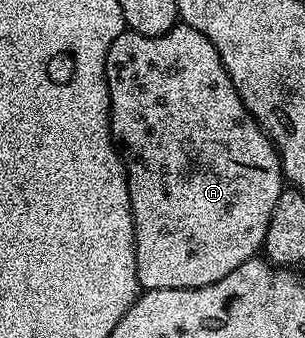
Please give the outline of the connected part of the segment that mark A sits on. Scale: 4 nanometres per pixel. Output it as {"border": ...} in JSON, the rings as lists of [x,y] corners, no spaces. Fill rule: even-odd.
{"border":[[[180,22],[171,30],[167,30],[167,34],[162,36],[144,36],[138,32],[130,32],[128,30],[121,32],[119,38],[115,38],[115,42],[111,42],[111,50],[107,50],[105,86],[107,89],[107,128],[113,137],[113,143],[116,144],[117,150],[121,154],[122,162],[125,163],[125,177],[129,183],[129,197],[131,198],[131,210],[133,211],[133,233],[135,234],[135,270],[137,271],[138,285],[145,290],[151,288],[198,288],[199,286],[211,286],[211,282],[219,282],[219,278],[227,278],[227,274],[231,274],[231,270],[236,270],[239,266],[243,266],[243,262],[254,259],[262,251],[265,235],[267,234],[267,226],[271,222],[271,210],[275,210],[275,202],[279,202],[279,194],[283,191],[281,159],[277,153],[277,148],[273,145],[273,141],[262,130],[261,125],[249,115],[244,102],[239,98],[237,87],[231,82],[231,78],[223,66],[221,55],[215,50],[215,46],[211,46],[209,39],[203,34],[199,34],[199,30],[195,30],[191,26]]]}

